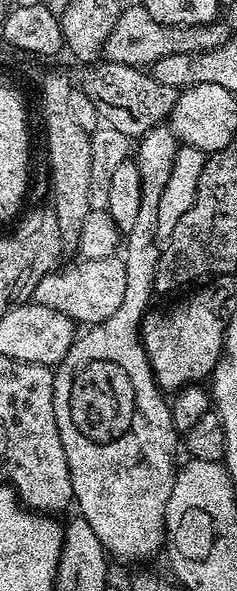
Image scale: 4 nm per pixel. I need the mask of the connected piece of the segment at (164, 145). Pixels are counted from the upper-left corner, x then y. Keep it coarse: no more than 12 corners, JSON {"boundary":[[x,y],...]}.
{"boundary":[[143,134],[126,292],[54,369],[79,516],[109,558],[166,545],[172,406],[140,325],[174,157]]}

